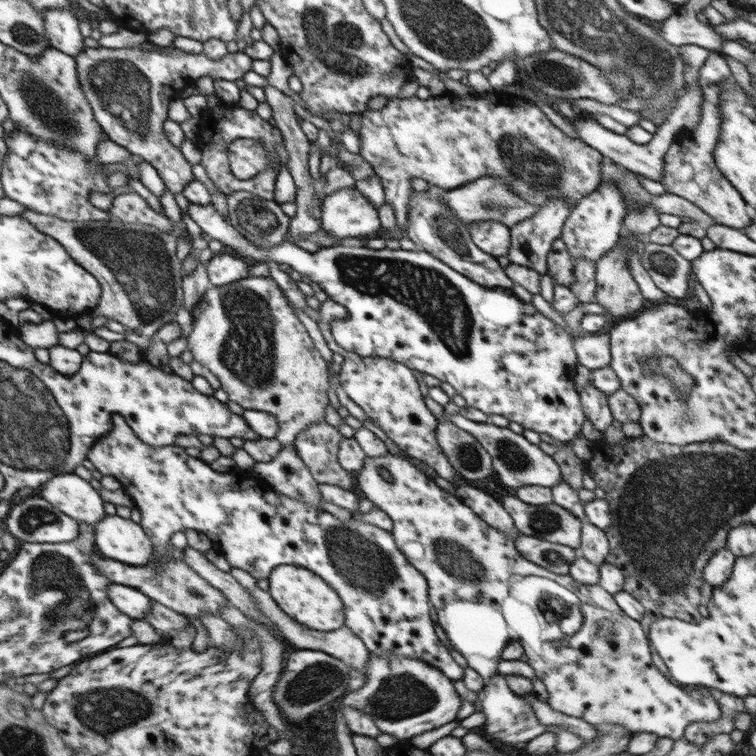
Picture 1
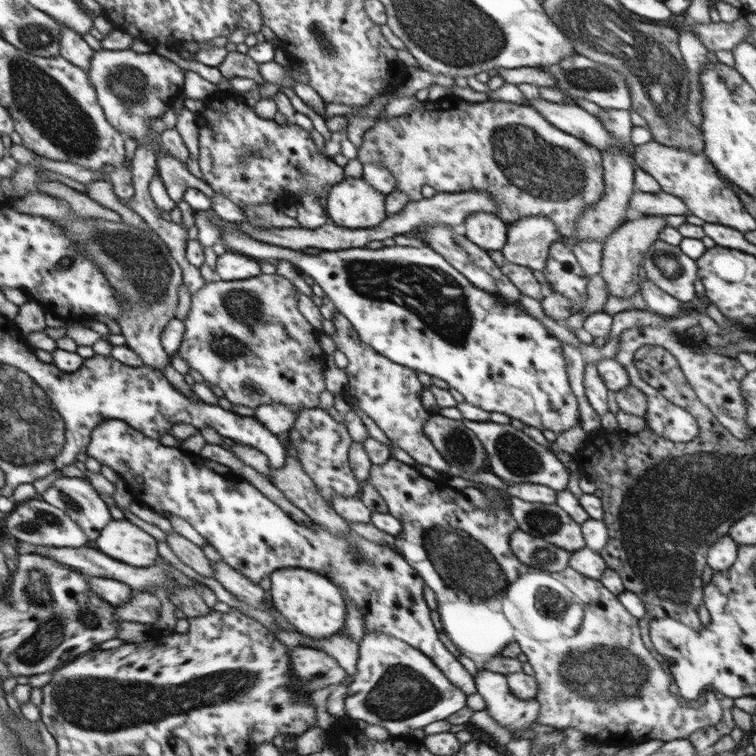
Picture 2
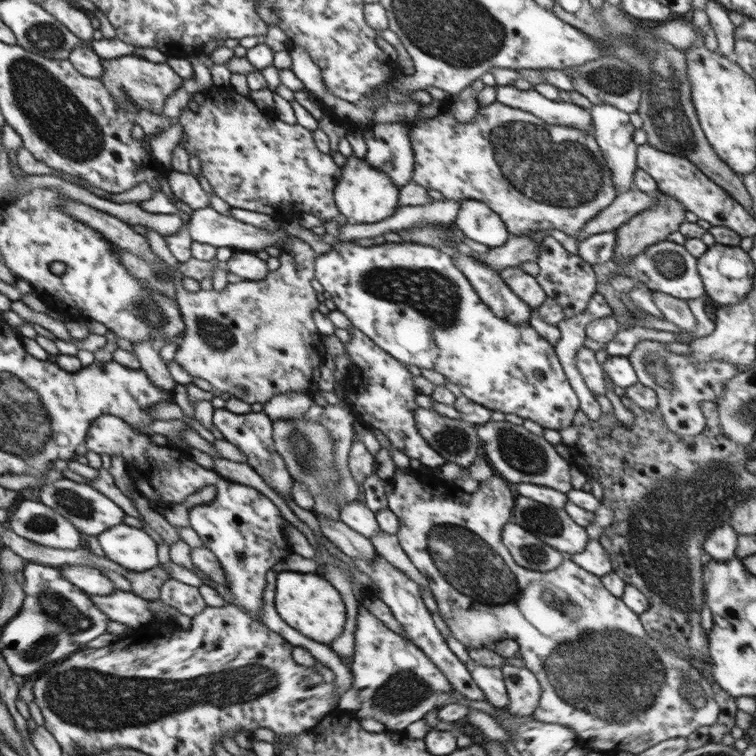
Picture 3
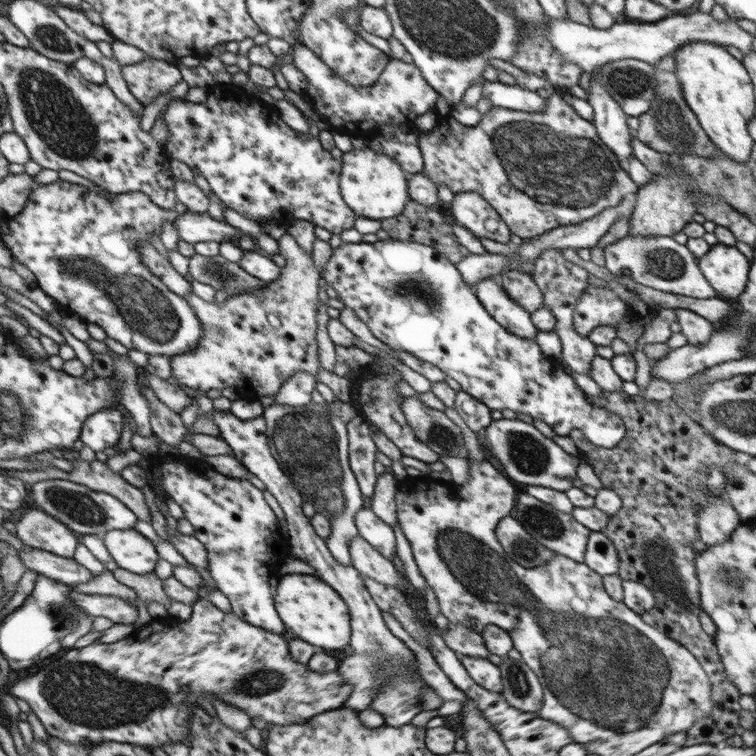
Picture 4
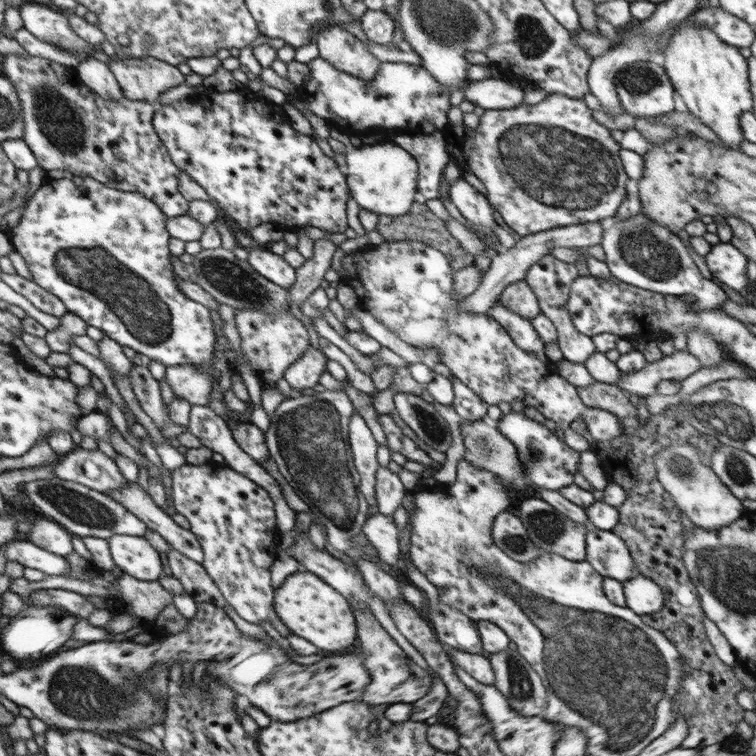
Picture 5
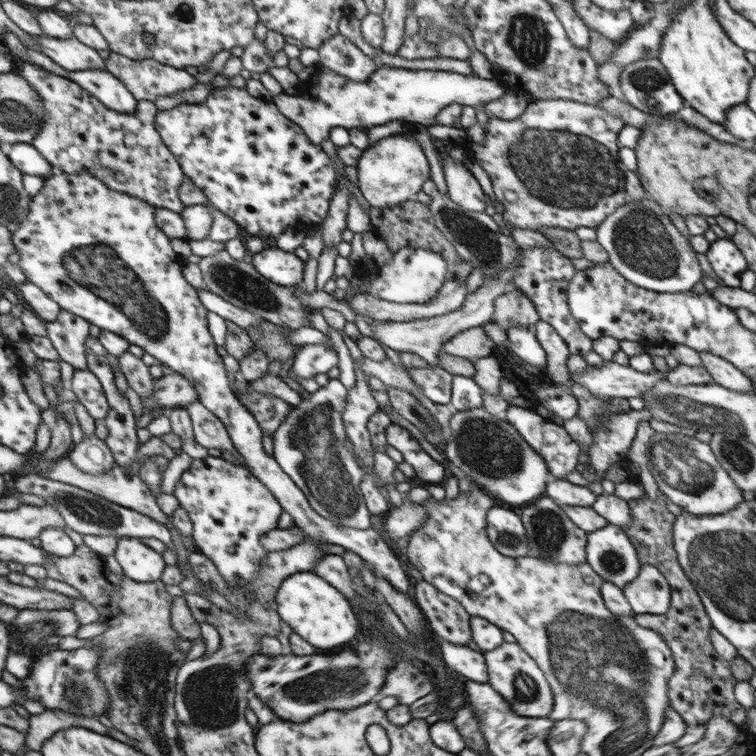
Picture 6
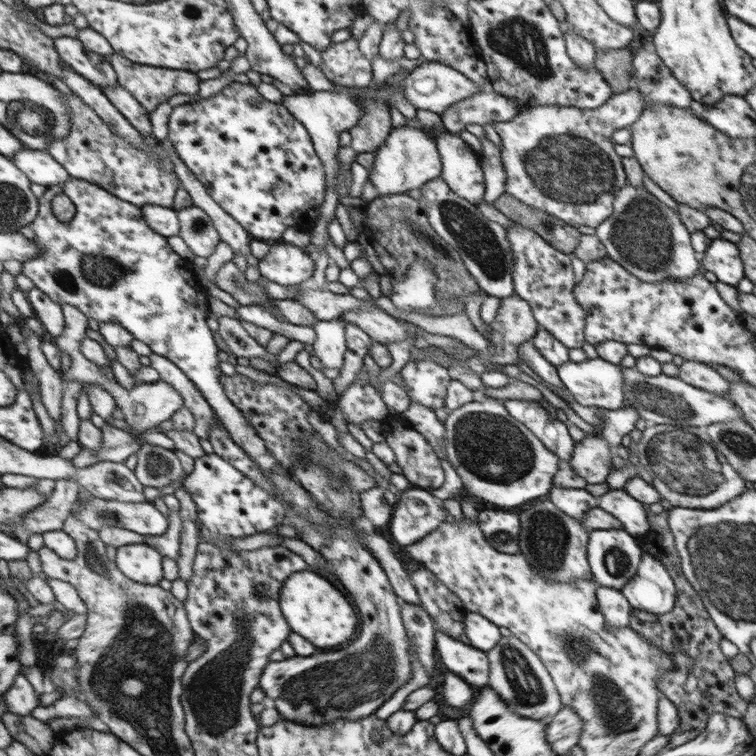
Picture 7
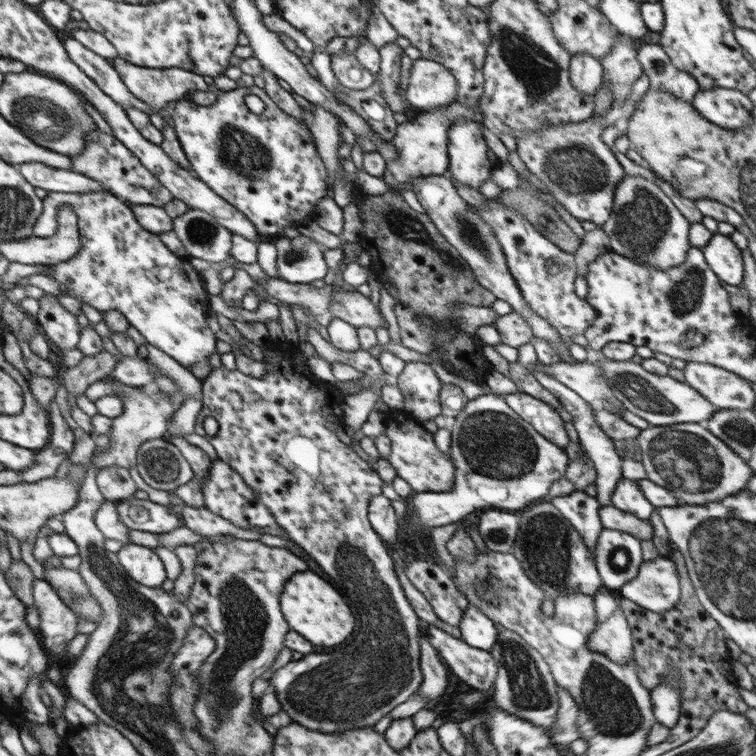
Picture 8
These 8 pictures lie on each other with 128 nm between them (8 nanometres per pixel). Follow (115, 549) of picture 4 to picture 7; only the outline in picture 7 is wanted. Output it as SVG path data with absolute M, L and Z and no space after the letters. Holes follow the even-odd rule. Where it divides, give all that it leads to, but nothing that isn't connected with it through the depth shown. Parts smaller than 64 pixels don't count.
M128 544L117 548L115 563L134 582L158 585L163 578L163 556L155 546Z

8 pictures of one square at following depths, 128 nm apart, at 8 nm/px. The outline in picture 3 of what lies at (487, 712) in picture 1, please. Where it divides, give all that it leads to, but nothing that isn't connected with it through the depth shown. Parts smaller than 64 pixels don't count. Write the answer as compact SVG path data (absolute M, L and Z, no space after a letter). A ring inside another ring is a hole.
M472 659L465 662L471 678L478 685L478 688L485 692L488 702L500 710L507 708L509 698L501 668L486 668L480 665Z

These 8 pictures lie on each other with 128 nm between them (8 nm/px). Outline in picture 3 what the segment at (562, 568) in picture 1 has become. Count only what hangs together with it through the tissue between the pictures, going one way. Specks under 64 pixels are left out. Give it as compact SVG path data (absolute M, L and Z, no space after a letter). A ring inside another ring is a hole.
M508 522L502 530L502 543L511 552L516 564L539 574L558 568L566 557L512 522Z

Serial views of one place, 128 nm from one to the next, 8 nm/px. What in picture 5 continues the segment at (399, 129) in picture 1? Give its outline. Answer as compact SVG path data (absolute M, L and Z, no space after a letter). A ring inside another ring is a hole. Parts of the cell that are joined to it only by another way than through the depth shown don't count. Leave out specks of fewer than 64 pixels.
M548 94L538 104L520 105L516 108L504 110L485 110L479 120L476 130L468 128L463 123L450 123L444 129L444 136L447 137L447 149L449 157L461 168L462 174L469 172L477 176L487 190L487 200L502 215L506 224L515 230L521 237L534 233L547 231L556 227L564 227L574 224L584 224L588 222L606 222L614 217L616 210L627 198L626 180L629 178L624 172L622 161L620 161L619 150L621 146L613 137L611 130L598 123L592 115L591 108L583 99L570 98L563 94Z

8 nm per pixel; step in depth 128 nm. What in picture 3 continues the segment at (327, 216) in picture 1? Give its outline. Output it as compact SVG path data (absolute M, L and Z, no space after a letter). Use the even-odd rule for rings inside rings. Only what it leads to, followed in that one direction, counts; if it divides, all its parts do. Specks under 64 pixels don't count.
M351 155L346 158L342 167L340 182L334 190L334 201L340 212L352 223L375 223L390 218L399 207L398 186L394 186L391 178L383 170L368 164L364 158Z

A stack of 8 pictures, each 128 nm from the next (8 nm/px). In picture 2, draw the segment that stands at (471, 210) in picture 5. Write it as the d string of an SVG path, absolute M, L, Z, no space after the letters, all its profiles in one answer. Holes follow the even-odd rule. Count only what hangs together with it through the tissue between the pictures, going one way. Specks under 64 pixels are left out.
M473 212L463 223L466 229L463 236L486 251L502 250L506 244L509 225L495 214Z

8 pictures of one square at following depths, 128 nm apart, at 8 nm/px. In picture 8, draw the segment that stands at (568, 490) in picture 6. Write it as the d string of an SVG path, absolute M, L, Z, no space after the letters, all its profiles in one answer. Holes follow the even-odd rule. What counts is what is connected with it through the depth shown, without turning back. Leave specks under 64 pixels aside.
M575 490L568 495L550 498L550 502L562 513L566 521L574 527L576 533L580 534L584 545L588 547L588 550L592 553L592 557L594 558L598 537L600 537L600 533L605 530L602 528L602 522L600 522L599 509L601 506L598 499L588 495L584 491Z

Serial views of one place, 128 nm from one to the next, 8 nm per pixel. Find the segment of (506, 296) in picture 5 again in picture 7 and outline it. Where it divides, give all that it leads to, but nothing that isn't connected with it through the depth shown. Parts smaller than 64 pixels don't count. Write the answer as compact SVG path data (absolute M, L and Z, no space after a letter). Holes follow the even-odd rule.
M518 295L501 298L501 305L491 324L491 342L495 354L490 356L494 364L515 364L519 358L519 346L530 341L540 329L531 306Z

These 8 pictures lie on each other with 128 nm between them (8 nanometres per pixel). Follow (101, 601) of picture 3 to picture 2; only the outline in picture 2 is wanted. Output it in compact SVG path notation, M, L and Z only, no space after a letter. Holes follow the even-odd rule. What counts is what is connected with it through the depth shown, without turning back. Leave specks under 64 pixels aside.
M135 591L131 599L115 607L122 621L140 622L151 625L160 618L161 604L152 592Z

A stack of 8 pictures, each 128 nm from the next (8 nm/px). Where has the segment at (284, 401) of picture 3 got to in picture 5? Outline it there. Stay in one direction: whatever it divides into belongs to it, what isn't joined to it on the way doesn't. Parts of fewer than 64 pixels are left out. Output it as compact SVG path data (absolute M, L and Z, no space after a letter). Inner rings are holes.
M310 345L300 358L297 358L286 370L284 377L292 390L302 391L318 385L320 375L326 370L327 356L320 349Z

